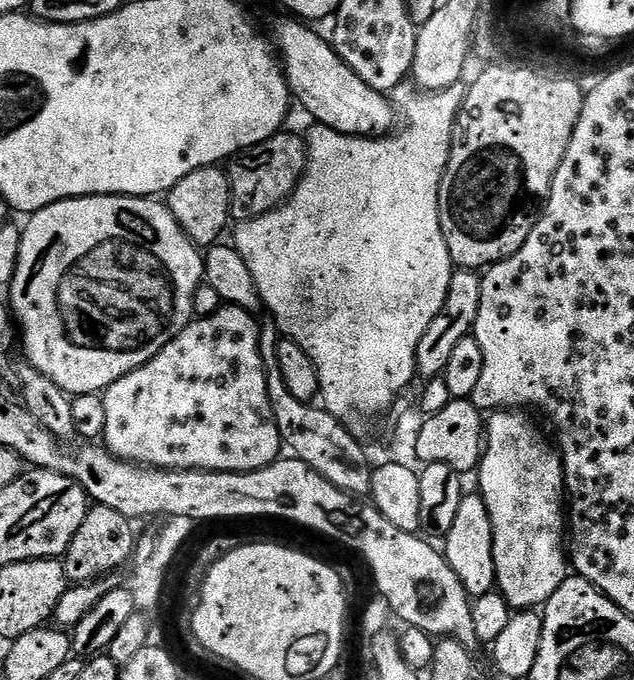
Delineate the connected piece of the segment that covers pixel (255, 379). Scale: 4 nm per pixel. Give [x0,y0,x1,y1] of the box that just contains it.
[102,306,282,472]

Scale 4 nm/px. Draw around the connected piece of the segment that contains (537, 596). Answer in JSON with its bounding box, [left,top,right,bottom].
[478,410,570,610]

